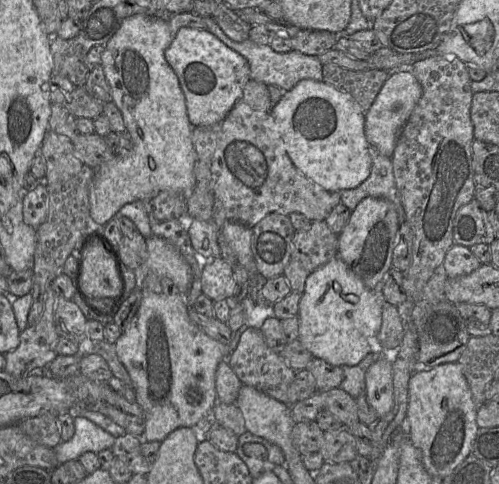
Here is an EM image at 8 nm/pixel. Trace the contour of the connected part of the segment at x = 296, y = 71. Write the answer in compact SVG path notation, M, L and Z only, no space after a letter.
M206 17L207 29L220 39L225 45L241 54L249 63L250 76L256 81L266 85L277 86L284 91L292 89L299 81L303 79L313 79L323 81L322 67L316 55L306 55L297 50L279 53L274 51L270 45L259 45L250 39L242 42L236 42L229 38L212 17Z

